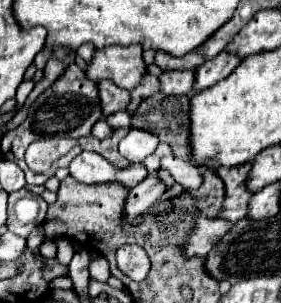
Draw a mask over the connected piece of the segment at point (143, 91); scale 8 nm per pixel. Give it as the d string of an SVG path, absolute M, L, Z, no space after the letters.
M146 73L146 75L142 77L140 85L138 85L138 87L134 87L134 89L130 91L130 103L128 103L126 111L128 111L128 113L134 113L142 99L146 99L146 97L150 97L150 95L158 93L158 91L160 91L160 87L158 87L158 77L156 77L156 75Z

